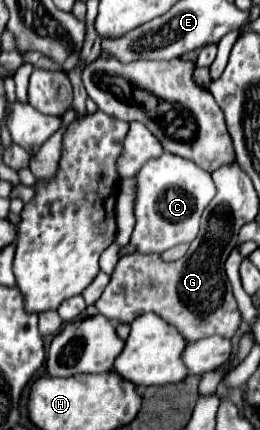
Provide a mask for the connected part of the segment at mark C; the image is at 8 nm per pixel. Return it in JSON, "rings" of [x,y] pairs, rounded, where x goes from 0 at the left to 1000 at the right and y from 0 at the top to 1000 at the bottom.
{"rings":[[[631,353],[623,363],[562,377],[515,419],[523,526],[500,567],[515,567],[546,591],[623,591],[631,581],[685,567],[731,567],[762,544],[785,484],[831,451],[808,405],[715,367]]]}

